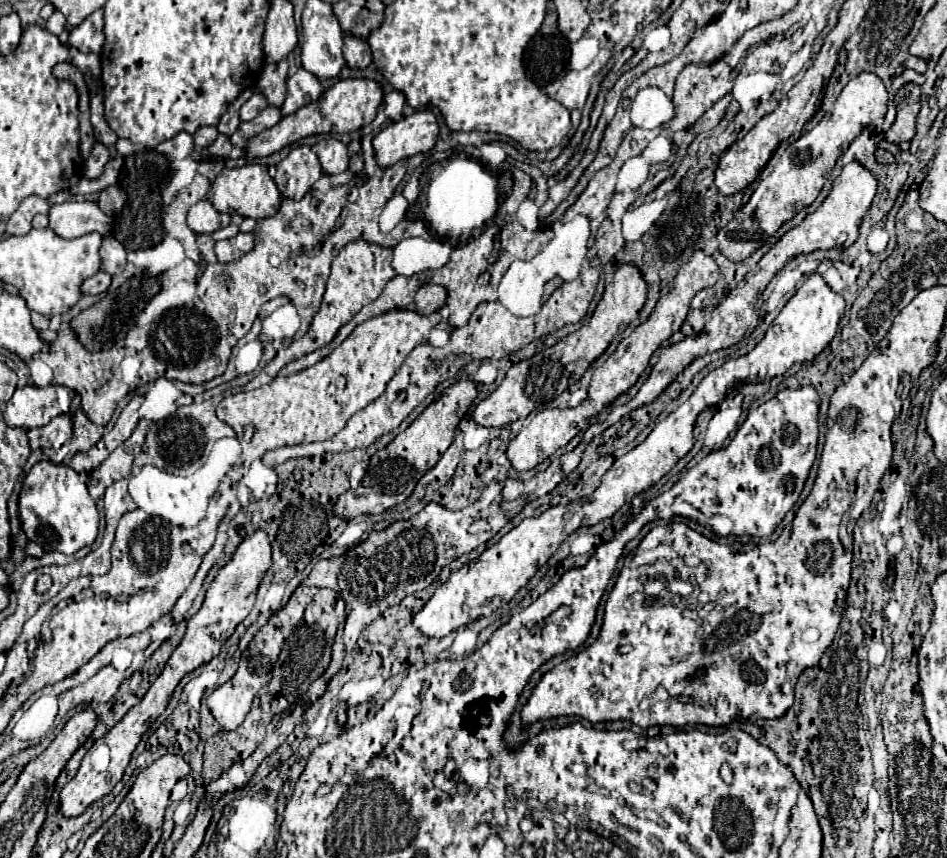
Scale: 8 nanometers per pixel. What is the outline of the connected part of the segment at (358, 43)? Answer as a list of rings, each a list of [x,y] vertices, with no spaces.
[[[344,35],[344,59],[352,69],[366,69],[372,61],[370,45],[366,43],[366,39]]]

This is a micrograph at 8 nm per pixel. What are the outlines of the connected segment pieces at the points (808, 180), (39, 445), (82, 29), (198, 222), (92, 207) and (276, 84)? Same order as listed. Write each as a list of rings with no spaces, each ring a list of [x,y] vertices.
[[[860,73],[858,77],[850,79],[834,101],[832,109],[824,115],[824,119],[814,129],[804,133],[796,143],[792,143],[780,157],[776,169],[758,183],[750,201],[740,209],[738,217],[734,219],[736,227],[728,223],[724,229],[718,231],[716,237],[720,243],[720,253],[730,261],[744,261],[750,253],[760,249],[766,239],[770,239],[786,221],[808,207],[822,191],[830,171],[836,165],[836,159],[848,149],[854,137],[858,137],[860,131],[868,125],[884,123],[886,103],[888,93],[878,75]]]
[[[70,413],[54,417],[48,425],[36,427],[28,431],[30,437],[30,449],[48,449],[48,447],[60,447],[72,437],[74,417]]]
[[[100,7],[70,31],[68,45],[82,53],[100,53],[104,45],[104,9]]]
[[[202,199],[188,211],[188,227],[194,233],[214,233],[220,227],[226,227],[230,223],[230,215],[220,213],[212,207],[210,201]]]
[[[66,201],[50,207],[50,229],[64,239],[76,239],[86,233],[112,233],[112,217],[102,213],[92,201]]]
[[[268,63],[260,75],[258,91],[266,97],[272,107],[280,107],[286,99],[286,79],[288,79],[288,63]]]

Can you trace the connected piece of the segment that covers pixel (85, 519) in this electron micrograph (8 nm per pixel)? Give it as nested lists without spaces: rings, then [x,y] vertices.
[[[38,461],[24,477],[18,497],[18,513],[28,539],[38,543],[44,551],[60,551],[64,555],[72,555],[78,549],[92,545],[98,533],[96,503],[90,497],[86,483],[68,465]]]

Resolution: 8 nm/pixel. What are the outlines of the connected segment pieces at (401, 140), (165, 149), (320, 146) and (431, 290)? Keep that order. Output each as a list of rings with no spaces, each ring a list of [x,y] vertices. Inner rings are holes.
[[[418,109],[412,115],[386,125],[374,137],[376,161],[390,167],[400,159],[430,151],[438,139],[438,121],[430,109]]]
[[[182,131],[182,133],[174,135],[172,139],[166,139],[160,145],[156,145],[154,151],[164,153],[170,159],[184,159],[184,157],[188,157],[194,151],[194,139],[192,139],[190,133]]]
[[[324,139],[324,141],[314,145],[314,151],[320,159],[324,173],[332,175],[332,173],[342,173],[348,169],[346,145],[340,143],[338,139]]]
[[[426,283],[418,289],[414,297],[414,305],[416,305],[414,311],[420,315],[430,315],[436,313],[444,303],[446,303],[446,289],[434,283]]]

